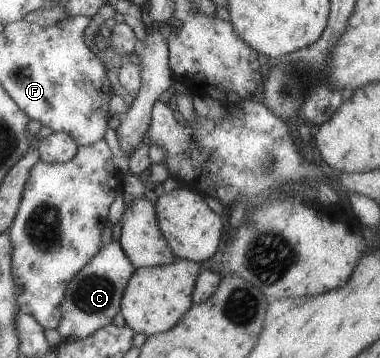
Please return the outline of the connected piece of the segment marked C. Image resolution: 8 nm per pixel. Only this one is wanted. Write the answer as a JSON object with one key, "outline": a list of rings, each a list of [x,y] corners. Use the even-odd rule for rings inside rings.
{"outline":[[[113,240],[101,246],[65,288],[60,306],[60,321],[56,328],[62,340],[71,342],[85,338],[111,323],[115,313],[120,310],[123,289],[134,269],[118,242]]]}

